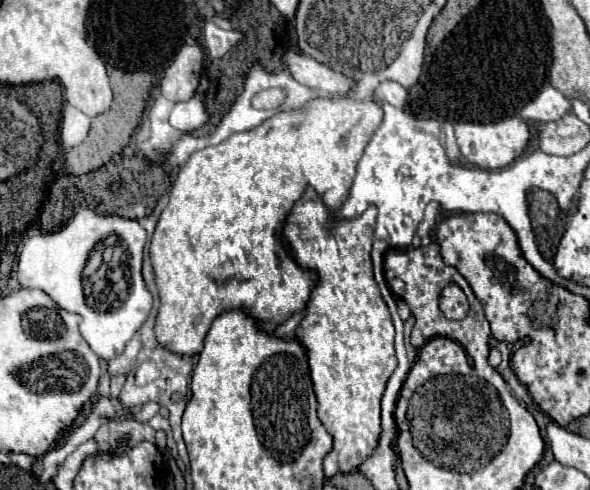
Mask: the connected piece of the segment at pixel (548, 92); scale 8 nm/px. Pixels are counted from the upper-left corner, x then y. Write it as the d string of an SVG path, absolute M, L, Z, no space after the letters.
M545 85L539 91L539 95L519 111L519 115L533 123L537 123L537 121L547 123L547 121L559 121L571 111L573 111L571 99L567 99L553 85Z

